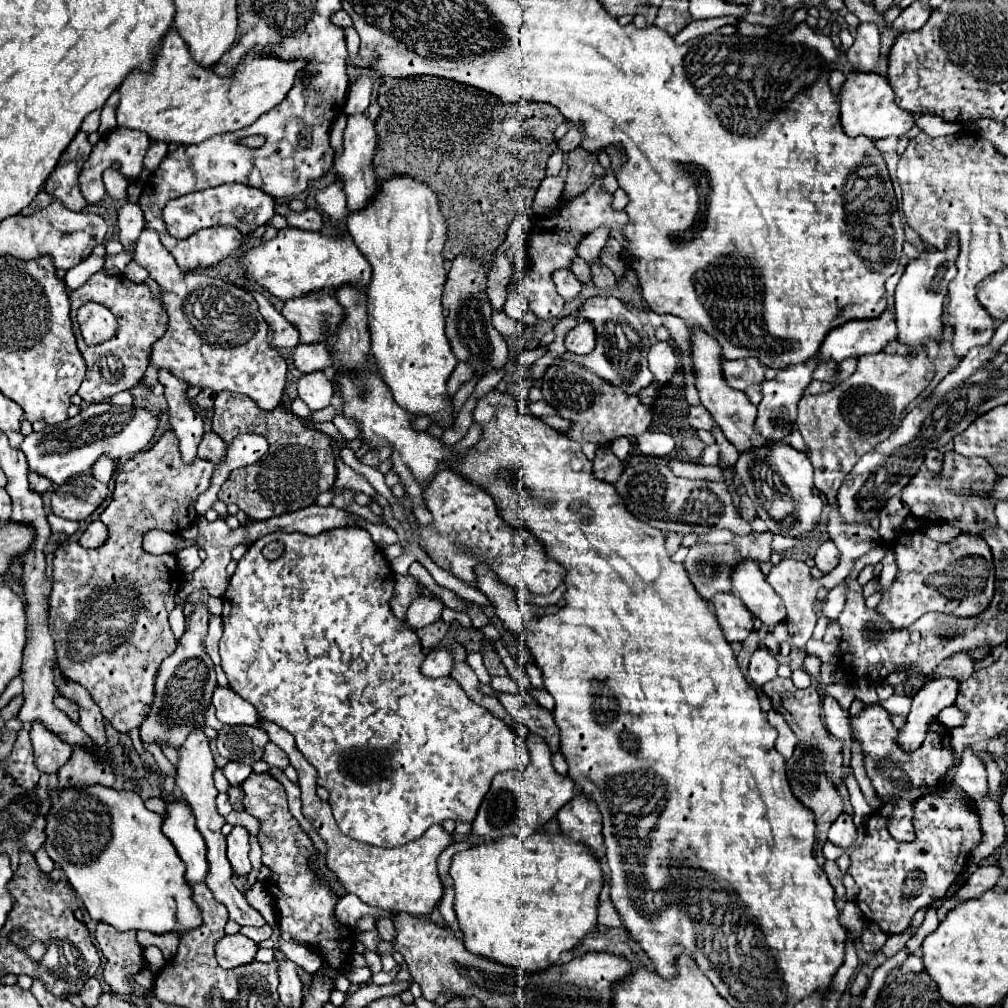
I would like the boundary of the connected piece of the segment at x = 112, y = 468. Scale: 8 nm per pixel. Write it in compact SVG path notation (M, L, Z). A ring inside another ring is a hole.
M106 455L100 457L92 467L92 475L102 483L110 483L114 473L116 473L116 461L112 457L106 457Z

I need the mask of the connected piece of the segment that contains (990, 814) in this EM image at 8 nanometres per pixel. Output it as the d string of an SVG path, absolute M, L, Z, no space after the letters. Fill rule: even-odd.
M990 795L984 801L974 803L974 807L982 813L982 843L972 853L972 861L978 863L980 859L988 857L996 847L1000 847L1000 843L1006 839L1006 825L998 801L990 799Z

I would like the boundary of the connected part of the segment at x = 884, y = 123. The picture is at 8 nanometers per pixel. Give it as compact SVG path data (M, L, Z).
M858 73L850 75L846 79L842 91L840 91L840 117L842 117L842 127L850 137L856 135L868 135L872 139L882 139L888 135L906 135L914 125L914 113L908 113L900 109L894 101L894 93L886 77L876 75L876 73Z

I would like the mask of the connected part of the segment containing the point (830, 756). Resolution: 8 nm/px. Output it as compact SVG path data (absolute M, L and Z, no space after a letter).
M776 677L774 681L768 681L762 691L772 699L772 705L778 713L784 715L786 723L792 727L792 731L796 733L796 737L800 739L800 743L808 745L808 747L816 747L822 749L824 757L826 757L826 773L830 775L830 779L834 781L834 785L838 785L838 781L844 779L842 773L842 743L832 737L826 727L822 725L822 693L818 691L816 685L810 685L806 689L798 689L790 677Z

